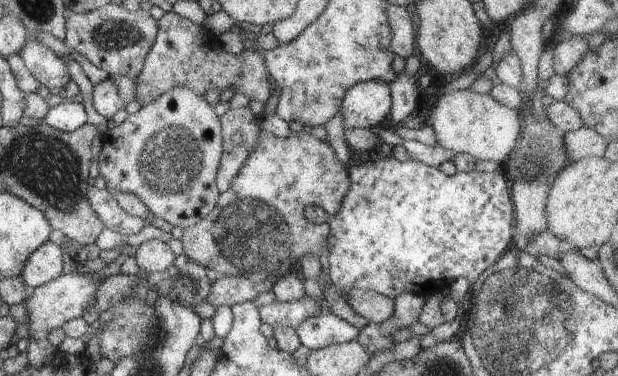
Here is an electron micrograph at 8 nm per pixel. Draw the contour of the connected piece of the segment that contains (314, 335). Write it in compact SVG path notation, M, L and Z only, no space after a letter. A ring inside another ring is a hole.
M330 311L304 318L295 327L302 345L311 351L323 349L328 345L356 341L359 329L350 325Z

